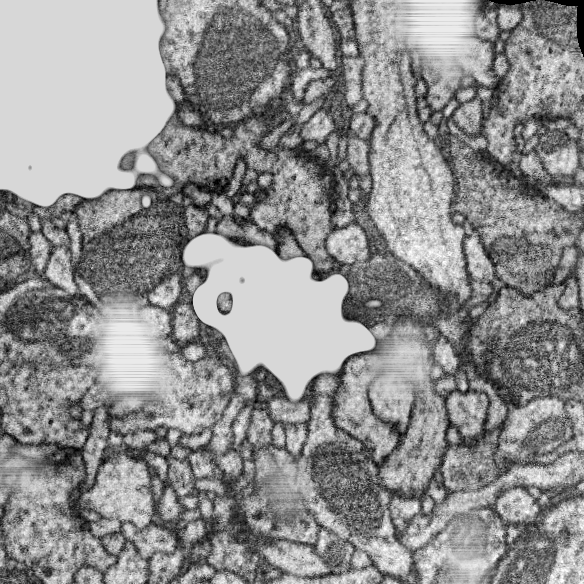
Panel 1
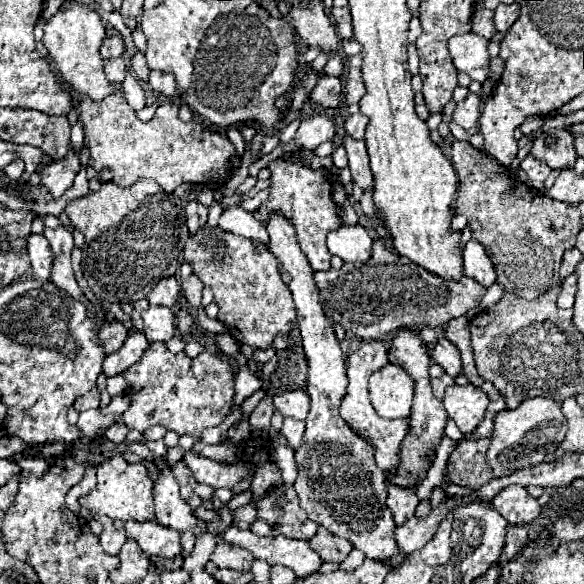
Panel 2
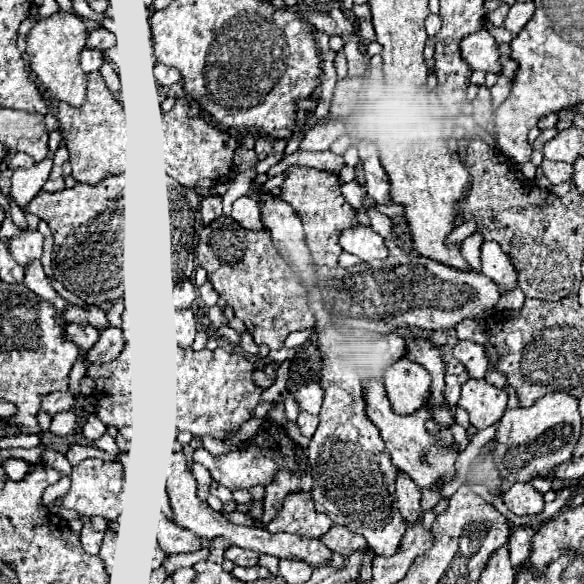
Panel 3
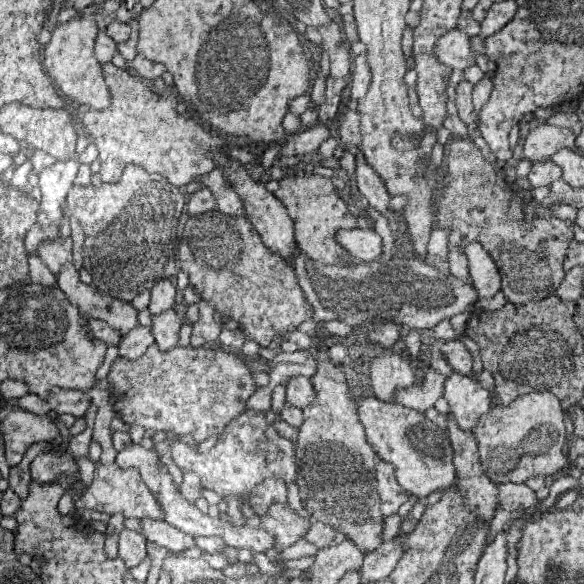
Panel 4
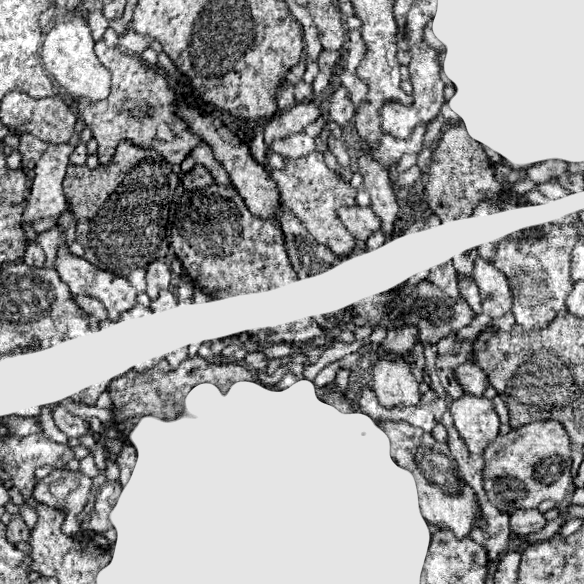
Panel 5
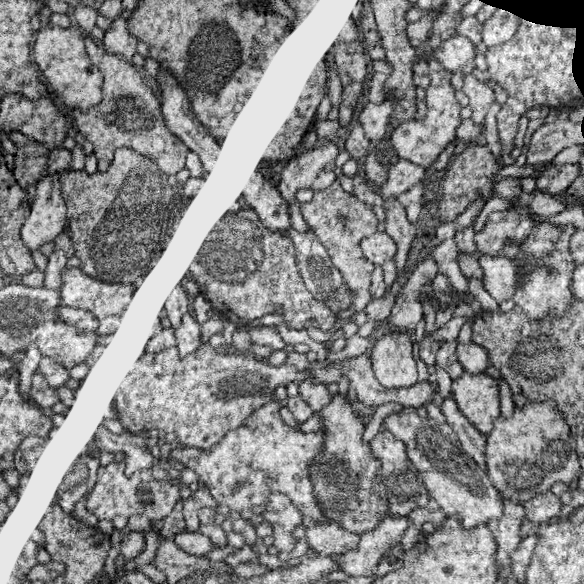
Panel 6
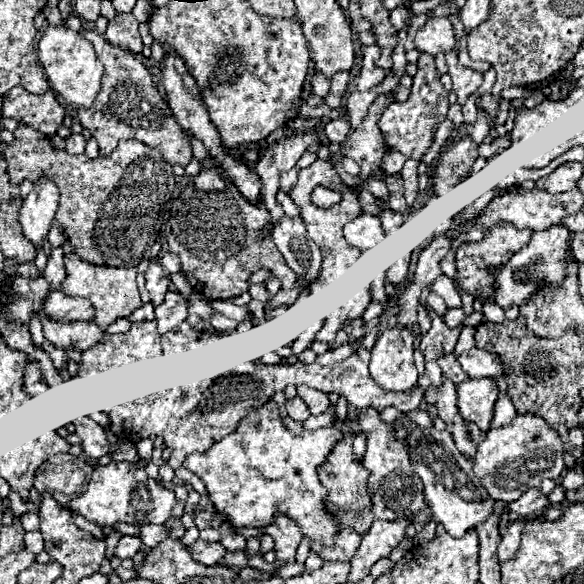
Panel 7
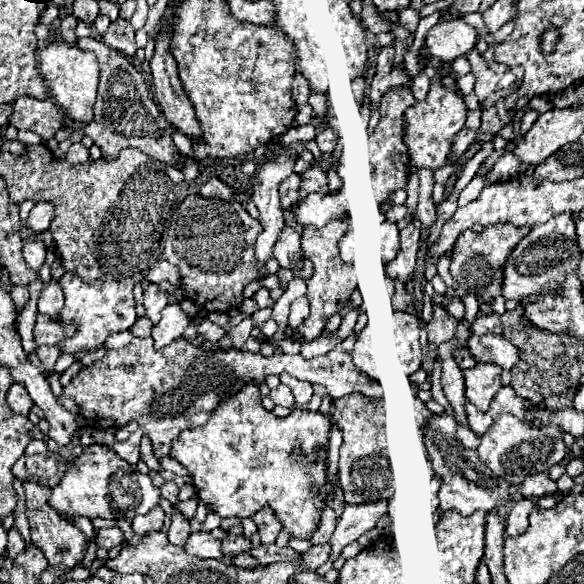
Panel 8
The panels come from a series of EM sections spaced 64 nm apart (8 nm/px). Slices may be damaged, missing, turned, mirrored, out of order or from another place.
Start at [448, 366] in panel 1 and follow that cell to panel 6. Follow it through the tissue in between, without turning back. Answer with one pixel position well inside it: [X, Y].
[475, 360]

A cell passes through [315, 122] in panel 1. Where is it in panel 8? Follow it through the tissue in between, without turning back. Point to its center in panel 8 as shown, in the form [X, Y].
[266, 185]

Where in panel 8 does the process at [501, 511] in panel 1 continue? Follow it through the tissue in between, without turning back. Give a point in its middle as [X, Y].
[538, 485]

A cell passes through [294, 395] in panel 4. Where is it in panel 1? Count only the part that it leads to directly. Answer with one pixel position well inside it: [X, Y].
[287, 412]

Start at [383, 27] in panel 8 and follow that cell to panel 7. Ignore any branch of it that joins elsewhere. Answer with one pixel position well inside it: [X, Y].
[356, 17]

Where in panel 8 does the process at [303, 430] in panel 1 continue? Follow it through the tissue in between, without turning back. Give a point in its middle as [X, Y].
[282, 397]

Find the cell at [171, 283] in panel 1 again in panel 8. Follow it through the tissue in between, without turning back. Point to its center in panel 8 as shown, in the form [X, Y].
[155, 301]

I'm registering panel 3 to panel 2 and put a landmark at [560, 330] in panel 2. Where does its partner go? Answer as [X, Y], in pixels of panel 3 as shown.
[583, 330]

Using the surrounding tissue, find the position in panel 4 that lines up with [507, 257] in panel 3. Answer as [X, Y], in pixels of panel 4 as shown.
[489, 257]

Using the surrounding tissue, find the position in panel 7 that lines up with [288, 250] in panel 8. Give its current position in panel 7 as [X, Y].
[290, 236]

